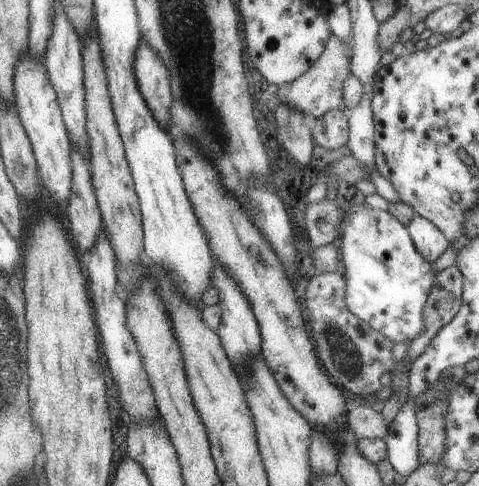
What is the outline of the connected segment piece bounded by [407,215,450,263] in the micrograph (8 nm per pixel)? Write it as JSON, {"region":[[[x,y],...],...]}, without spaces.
{"region":[[[417,215],[407,224],[414,246],[429,263],[433,263],[450,246],[442,231],[427,218]]]}

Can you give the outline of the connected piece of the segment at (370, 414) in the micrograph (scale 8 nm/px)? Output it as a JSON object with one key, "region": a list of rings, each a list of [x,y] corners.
{"region":[[[359,404],[356,409],[348,410],[347,417],[349,427],[359,439],[383,439],[389,429],[380,409],[374,406]]]}

